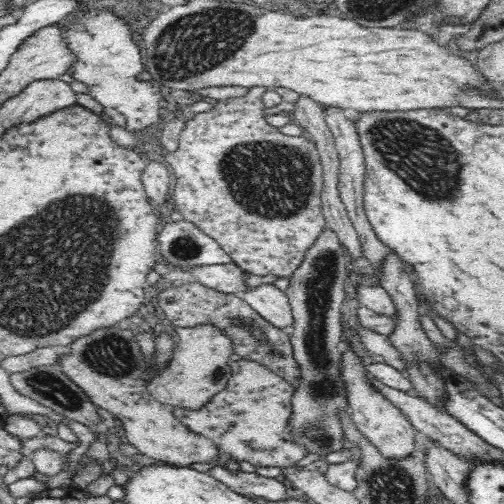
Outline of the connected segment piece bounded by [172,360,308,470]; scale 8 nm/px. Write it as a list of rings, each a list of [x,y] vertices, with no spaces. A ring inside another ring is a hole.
[[[232,360],[228,362],[230,380],[226,386],[214,394],[202,408],[190,410],[176,406],[172,408],[174,418],[184,424],[194,434],[200,434],[212,440],[222,452],[230,454],[238,462],[248,462],[254,468],[282,468],[288,470],[296,466],[304,456],[308,456],[302,448],[288,442],[286,424],[290,410],[290,398],[294,394],[294,386],[284,382],[272,368],[250,360]]]

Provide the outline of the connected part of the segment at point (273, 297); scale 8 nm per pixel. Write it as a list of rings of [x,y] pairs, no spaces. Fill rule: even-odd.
[[[274,286],[254,288],[242,294],[242,300],[250,304],[250,308],[256,310],[256,314],[264,318],[274,330],[284,330],[286,326],[292,326],[294,322],[292,308],[288,304],[286,294]]]

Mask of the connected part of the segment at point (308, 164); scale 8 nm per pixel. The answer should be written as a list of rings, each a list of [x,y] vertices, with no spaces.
[[[254,86],[250,88],[250,92],[242,98],[232,98],[232,100],[220,100],[214,102],[214,110],[210,112],[202,112],[196,114],[196,118],[192,118],[186,126],[186,130],[180,136],[180,144],[176,152],[170,152],[166,156],[162,156],[164,164],[170,168],[172,172],[172,188],[168,194],[168,202],[166,202],[166,214],[168,212],[178,212],[182,214],[184,222],[188,222],[190,226],[194,226],[196,230],[200,230],[206,238],[212,238],[216,244],[220,244],[220,250],[224,250],[224,254],[228,254],[228,258],[232,258],[232,264],[238,266],[240,270],[252,274],[252,276],[284,276],[290,278],[290,274],[302,264],[306,252],[316,244],[318,238],[324,236],[324,232],[328,230],[328,222],[326,216],[322,216],[322,208],[320,208],[320,190],[322,190],[322,166],[320,166],[320,158],[316,152],[314,142],[310,142],[306,136],[302,138],[294,138],[294,136],[284,136],[280,134],[278,128],[272,128],[262,112],[262,104],[260,104],[260,96],[264,92],[268,92],[270,88],[266,86]]]

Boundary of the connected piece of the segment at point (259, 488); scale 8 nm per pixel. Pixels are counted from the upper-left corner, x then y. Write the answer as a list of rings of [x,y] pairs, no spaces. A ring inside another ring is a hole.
[[[214,468],[210,472],[210,476],[214,480],[228,484],[234,492],[256,494],[256,496],[262,496],[262,498],[268,498],[274,502],[284,502],[288,498],[288,488],[292,486],[290,482],[282,482],[278,478],[264,478],[258,474],[242,472],[240,476],[232,476],[232,474],[226,474],[224,468]]]

